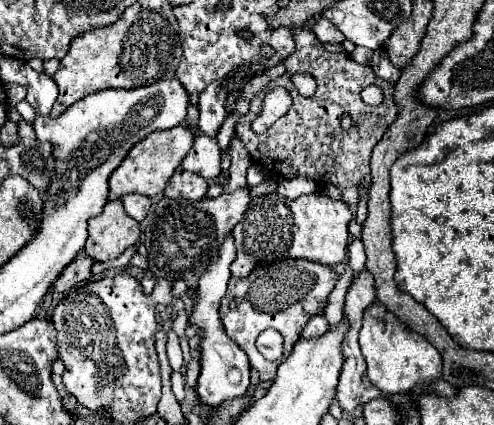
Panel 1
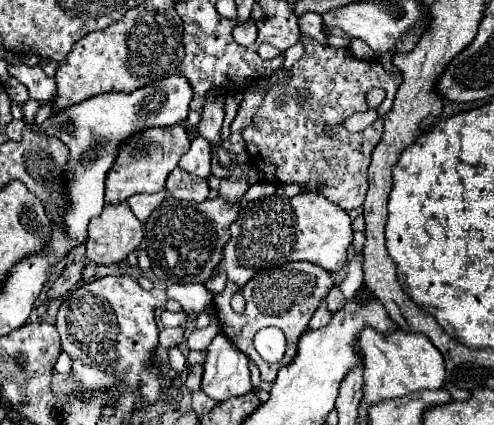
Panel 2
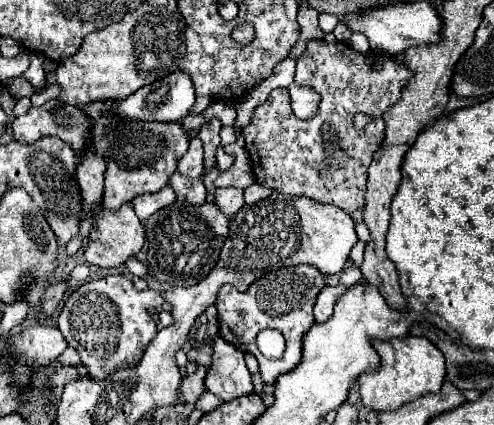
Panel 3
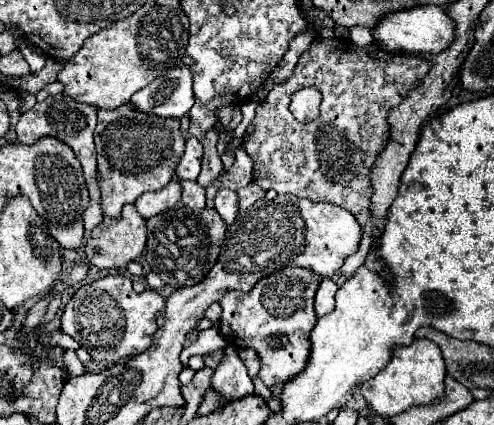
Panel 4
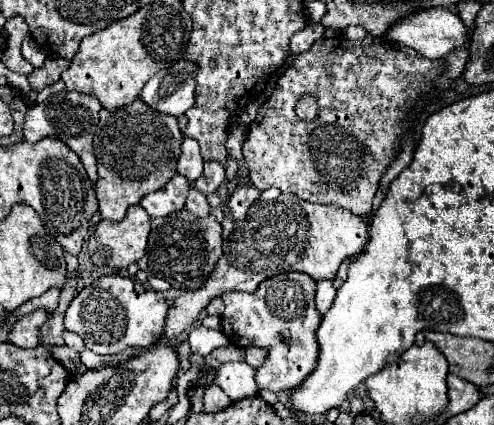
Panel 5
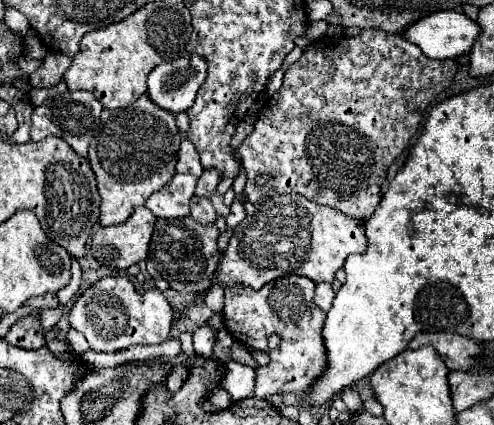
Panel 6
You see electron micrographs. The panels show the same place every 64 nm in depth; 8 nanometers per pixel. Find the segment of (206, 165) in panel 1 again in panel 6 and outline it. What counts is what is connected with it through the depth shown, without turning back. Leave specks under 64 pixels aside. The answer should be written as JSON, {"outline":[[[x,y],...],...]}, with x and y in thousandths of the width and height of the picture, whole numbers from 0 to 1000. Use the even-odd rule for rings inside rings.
{"outline":[[[368,329],[364,358],[360,358],[360,381],[356,381],[356,405],[385,405],[393,414],[409,409],[405,391],[405,367],[385,329]]]}

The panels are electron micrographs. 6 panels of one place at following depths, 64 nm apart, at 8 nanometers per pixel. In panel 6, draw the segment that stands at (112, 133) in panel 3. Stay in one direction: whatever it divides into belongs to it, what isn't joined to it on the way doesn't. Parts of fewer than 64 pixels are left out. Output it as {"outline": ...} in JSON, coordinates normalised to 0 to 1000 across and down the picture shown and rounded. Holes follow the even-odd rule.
{"outline":[[[287,226],[255,254],[206,259],[202,311],[186,325],[178,348],[178,376],[206,461],[206,532],[255,522],[275,485],[287,485],[308,452],[324,447],[348,424],[356,409],[352,386],[364,334],[368,315],[352,287],[352,268],[316,249],[304,226]]]}

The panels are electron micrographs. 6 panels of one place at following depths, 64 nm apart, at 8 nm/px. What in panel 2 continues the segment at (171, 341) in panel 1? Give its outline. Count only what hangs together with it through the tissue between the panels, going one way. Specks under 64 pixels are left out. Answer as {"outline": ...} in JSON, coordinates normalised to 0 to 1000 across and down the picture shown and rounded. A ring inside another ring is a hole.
{"outline":[[[348,819],[344,824],[344,861],[352,871],[360,871],[360,875],[372,875],[377,871],[377,842],[372,842],[372,833],[360,819]]]}

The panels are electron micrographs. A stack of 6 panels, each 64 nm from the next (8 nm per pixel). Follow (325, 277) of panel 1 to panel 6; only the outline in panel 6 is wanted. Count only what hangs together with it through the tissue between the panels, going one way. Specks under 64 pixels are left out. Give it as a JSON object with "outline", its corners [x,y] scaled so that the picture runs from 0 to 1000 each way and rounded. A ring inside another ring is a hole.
{"outline":[[[591,645],[543,664],[526,682],[510,682],[494,668],[453,678],[453,748],[462,781],[490,809],[534,824],[547,838],[547,856],[516,873],[518,934],[540,939],[559,922],[623,918],[664,866],[664,828],[652,795],[660,734],[636,715],[636,673],[640,668],[632,659]],[[555,781],[571,791],[571,809],[559,824],[547,824],[538,791]]]}

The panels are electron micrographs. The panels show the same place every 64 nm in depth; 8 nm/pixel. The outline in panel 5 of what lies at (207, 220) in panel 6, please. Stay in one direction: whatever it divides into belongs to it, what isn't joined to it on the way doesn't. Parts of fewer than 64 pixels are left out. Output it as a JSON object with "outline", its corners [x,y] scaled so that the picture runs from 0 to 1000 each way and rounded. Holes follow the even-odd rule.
{"outline":[[[385,442],[377,489],[381,489],[381,499],[389,499],[401,513],[421,513],[429,504],[429,489],[425,489],[417,461],[409,452],[401,452],[397,442]]]}

